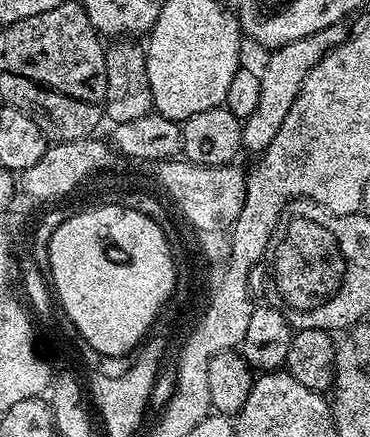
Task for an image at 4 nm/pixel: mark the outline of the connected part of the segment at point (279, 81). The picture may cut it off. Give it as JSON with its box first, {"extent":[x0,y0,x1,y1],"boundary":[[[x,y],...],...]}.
{"extent":[242,21,350,155],"boundary":[[[339,21],[330,27],[322,27],[322,31],[314,31],[314,35],[294,39],[267,54],[268,62],[265,63],[264,69],[259,70],[262,92],[258,94],[258,107],[254,115],[245,117],[242,121],[243,148],[247,152],[249,149],[250,152],[256,153],[255,155],[260,155],[266,147],[270,147],[274,135],[278,135],[278,127],[282,127],[286,115],[290,115],[290,107],[294,107],[294,99],[306,75],[331,49],[348,40],[350,29],[346,26],[344,21]]]}

